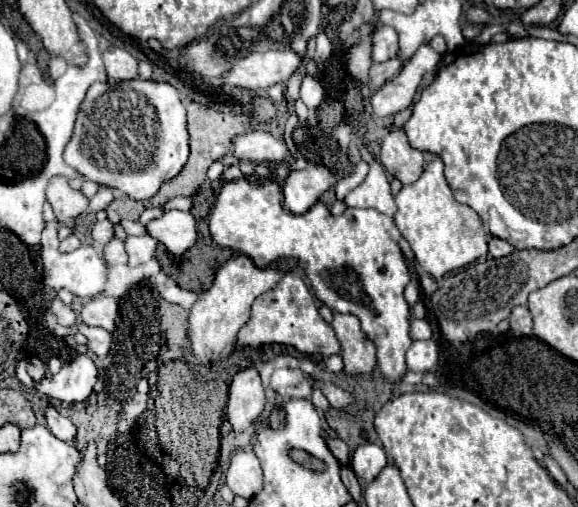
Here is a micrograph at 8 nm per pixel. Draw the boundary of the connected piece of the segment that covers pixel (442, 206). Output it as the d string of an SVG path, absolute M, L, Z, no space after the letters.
M434 158L424 166L418 182L400 190L396 196L396 206L398 210L394 214L394 224L408 240L418 264L430 276L442 278L446 272L472 264L474 260L488 254L488 234L484 232L484 222L470 206L456 202L444 178L444 162L440 158Z

